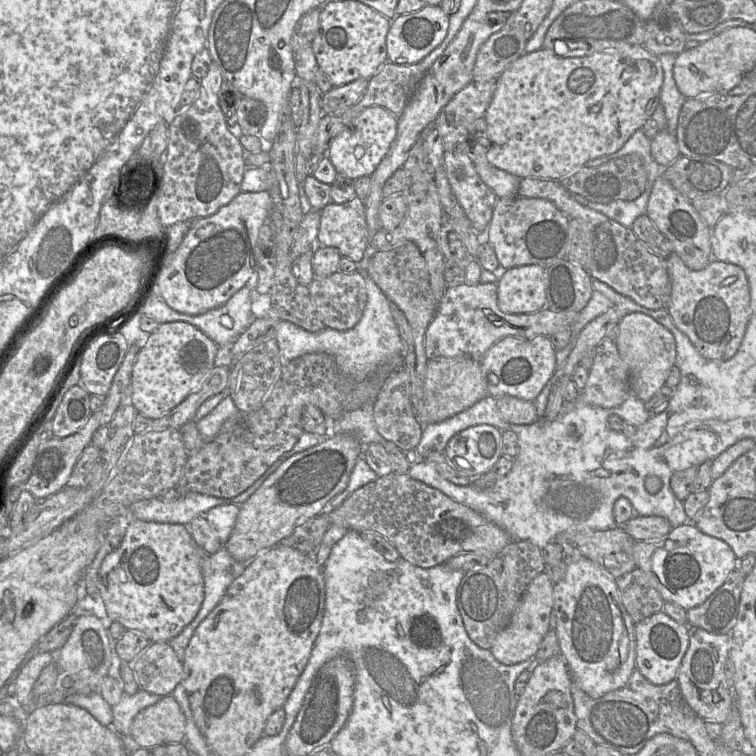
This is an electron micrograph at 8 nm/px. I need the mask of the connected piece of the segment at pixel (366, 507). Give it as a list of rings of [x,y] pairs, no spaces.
[[[391,472],[388,475],[378,477],[377,480],[355,490],[335,510],[325,512],[332,525],[339,525],[347,530],[357,532],[377,532],[396,548],[402,559],[421,568],[431,568],[444,564],[448,559],[458,554],[476,550],[491,551],[496,556],[511,541],[503,529],[488,521],[481,514],[455,502],[440,490],[411,478],[407,473]]]

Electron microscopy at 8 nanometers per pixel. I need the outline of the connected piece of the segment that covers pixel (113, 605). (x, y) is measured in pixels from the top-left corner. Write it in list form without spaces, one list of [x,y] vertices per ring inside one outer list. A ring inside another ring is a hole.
[[[136,518],[130,520],[124,538],[119,548],[107,555],[100,568],[100,594],[106,607],[108,617],[112,621],[122,624],[126,630],[139,631],[143,633],[151,643],[170,642],[171,639],[179,635],[182,630],[189,625],[199,612],[204,600],[204,576],[195,549],[196,543],[193,540],[190,529],[186,525],[171,523],[156,523],[142,521]]]

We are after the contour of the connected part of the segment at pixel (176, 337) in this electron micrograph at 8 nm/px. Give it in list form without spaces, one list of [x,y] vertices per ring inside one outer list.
[[[162,323],[136,356],[132,368],[131,397],[137,412],[151,420],[161,418],[183,402],[221,360],[221,348],[190,323]]]

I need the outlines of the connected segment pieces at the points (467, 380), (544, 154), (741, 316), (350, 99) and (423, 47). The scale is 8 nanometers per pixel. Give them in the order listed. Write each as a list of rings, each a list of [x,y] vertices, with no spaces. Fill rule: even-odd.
[[[437,357],[428,359],[424,400],[419,420],[422,425],[439,423],[472,407],[488,394],[480,362],[470,357]]]
[[[643,45],[604,49],[589,56],[573,58],[559,58],[544,48],[531,53],[525,53],[512,62],[496,80],[496,90],[484,115],[490,140],[487,160],[498,169],[502,169],[520,179],[561,180],[576,169],[583,167],[588,161],[618,151],[638,129],[642,129],[645,122],[652,116],[660,103],[663,79],[663,68],[658,56],[655,56]]]
[[[672,252],[665,258],[671,281],[671,296],[667,310],[675,326],[708,360],[725,361],[738,351],[751,318],[751,295],[747,275],[738,265],[720,260],[694,271]]]
[[[357,79],[348,84],[333,87],[322,94],[321,110],[323,115],[340,116],[355,105],[365,94],[369,79]]]
[[[426,6],[417,12],[396,15],[386,36],[388,61],[395,64],[417,64],[442,43],[449,28],[449,16],[438,6]]]

